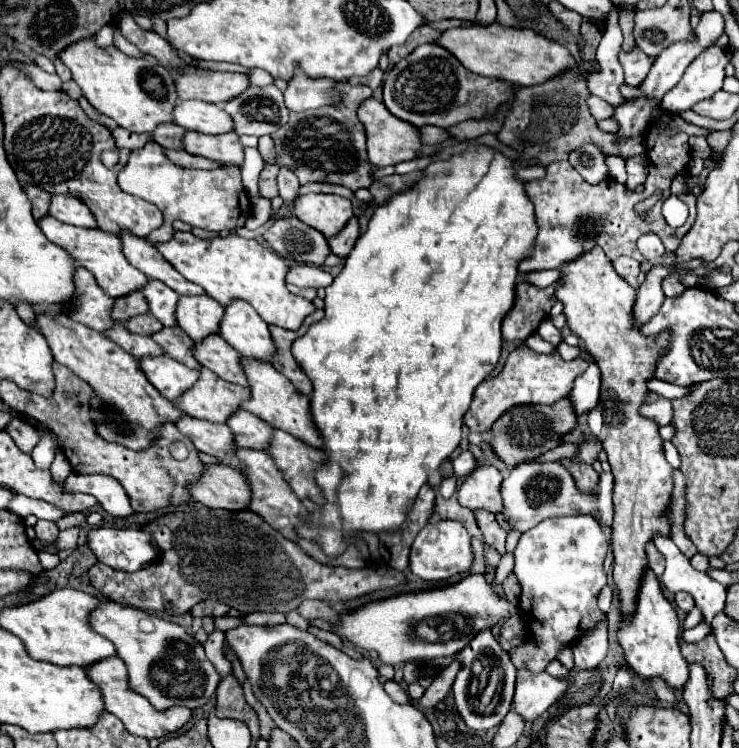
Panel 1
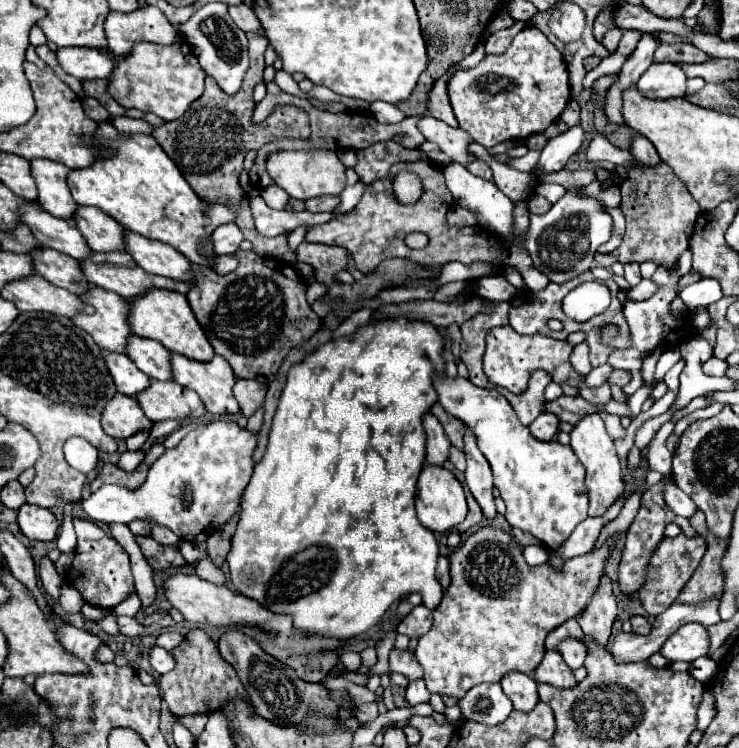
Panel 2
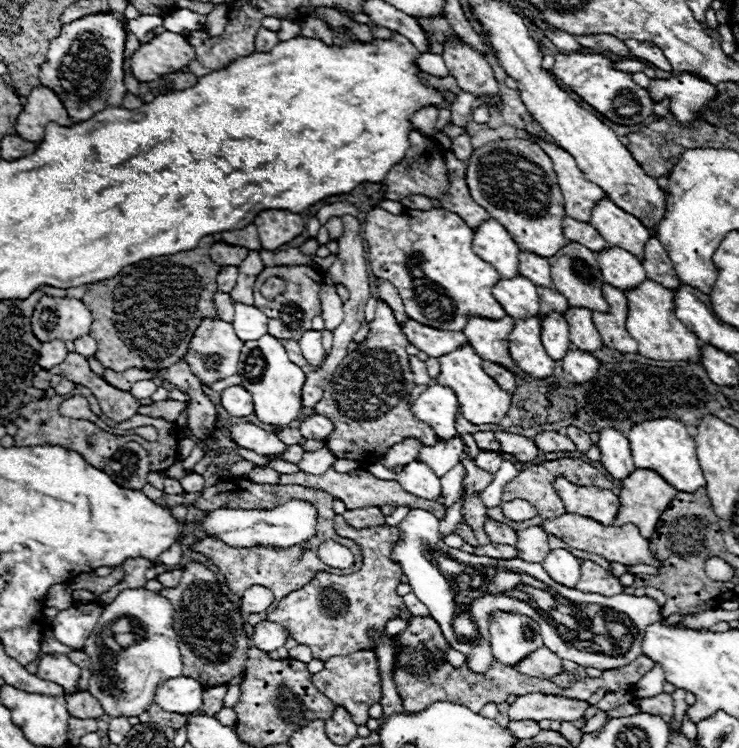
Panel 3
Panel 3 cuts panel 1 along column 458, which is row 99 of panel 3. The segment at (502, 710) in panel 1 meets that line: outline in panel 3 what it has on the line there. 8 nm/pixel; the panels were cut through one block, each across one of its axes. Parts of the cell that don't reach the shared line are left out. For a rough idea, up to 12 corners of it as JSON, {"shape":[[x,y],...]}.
{"shape":[[684,72],[654,78],[648,92],[654,102],[670,98],[680,124],[702,120],[716,86]]}

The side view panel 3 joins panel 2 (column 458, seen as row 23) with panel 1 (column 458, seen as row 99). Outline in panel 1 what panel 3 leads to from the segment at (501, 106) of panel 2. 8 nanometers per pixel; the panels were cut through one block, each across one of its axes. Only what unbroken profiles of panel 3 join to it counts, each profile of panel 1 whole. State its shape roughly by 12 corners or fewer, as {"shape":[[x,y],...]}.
{"shape":[[422,44],[384,78],[386,108],[414,126],[484,118],[512,84]]}

